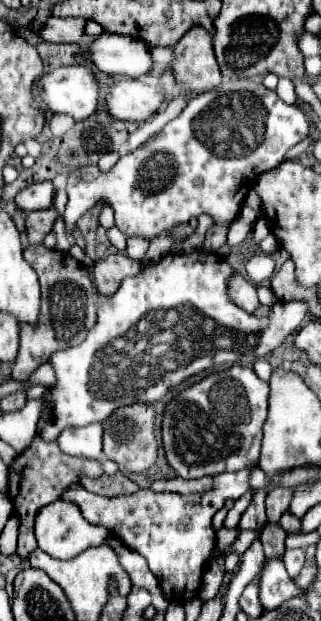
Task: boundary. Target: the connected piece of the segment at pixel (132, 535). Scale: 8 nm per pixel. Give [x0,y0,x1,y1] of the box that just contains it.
[61,466,255,604]

